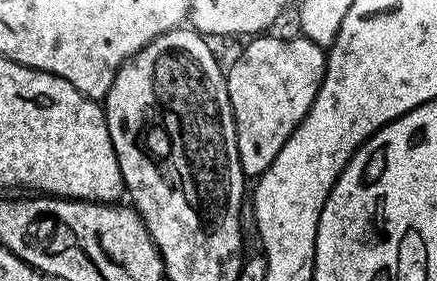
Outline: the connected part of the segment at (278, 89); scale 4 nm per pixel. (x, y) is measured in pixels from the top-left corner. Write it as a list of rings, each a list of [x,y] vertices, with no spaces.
[[[255,36],[239,54],[239,59],[226,71],[228,84],[228,102],[231,105],[233,121],[236,122],[237,152],[241,168],[246,177],[258,179],[273,160],[277,160],[277,152],[289,140],[289,136],[301,124],[303,117],[309,112],[313,100],[323,83],[327,56],[325,50],[305,37],[267,38],[271,36]]]

